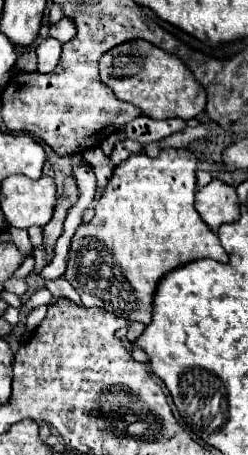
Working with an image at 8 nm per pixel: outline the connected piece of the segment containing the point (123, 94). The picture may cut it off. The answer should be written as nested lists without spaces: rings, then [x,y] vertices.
[[[127,41],[109,49],[99,61],[101,81],[109,85],[121,101],[129,101],[151,119],[193,119],[205,111],[205,87],[193,77],[185,63],[149,41]]]

